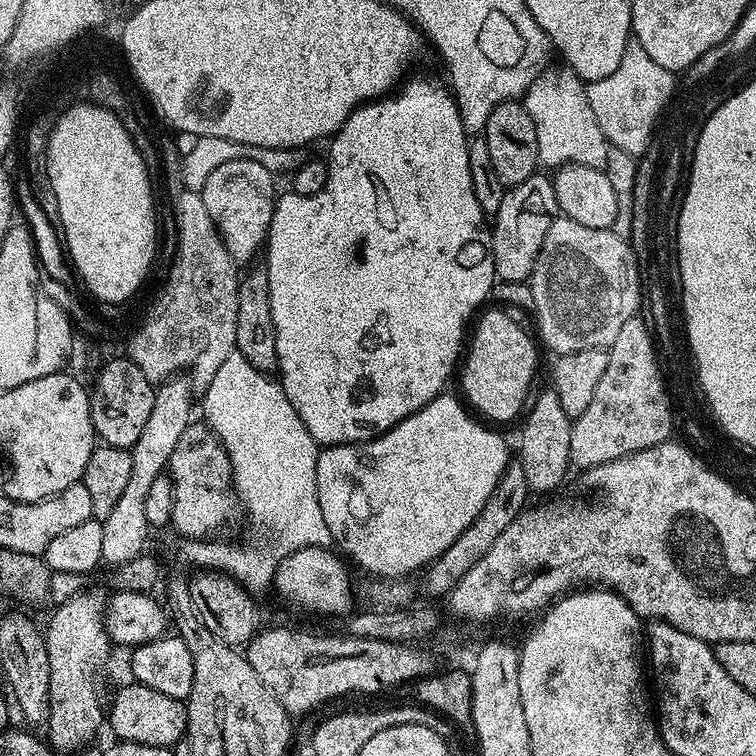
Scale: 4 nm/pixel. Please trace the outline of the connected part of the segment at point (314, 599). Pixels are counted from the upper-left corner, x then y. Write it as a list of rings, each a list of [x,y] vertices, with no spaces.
[[[320,547],[300,548],[296,552],[291,552],[276,567],[274,589],[276,588],[277,594],[290,607],[297,608],[300,612],[309,612],[312,616],[347,617],[354,608],[352,580],[348,577],[348,568],[343,564],[345,561],[331,547],[330,549]]]

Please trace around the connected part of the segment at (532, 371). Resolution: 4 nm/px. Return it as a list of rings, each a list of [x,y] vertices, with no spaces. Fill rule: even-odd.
[[[503,310],[483,312],[479,313],[480,321],[478,321],[479,316],[475,321],[476,329],[474,329],[475,324],[471,329],[470,343],[467,345],[466,355],[462,360],[465,396],[463,399],[481,417],[489,416],[489,418],[484,417],[489,421],[512,420],[516,415],[517,417],[521,415],[529,399],[528,387],[531,386],[532,379],[536,376],[537,341],[535,339],[532,341],[533,337],[530,333],[520,329],[511,318],[506,318]],[[524,399],[526,399],[525,404]],[[520,407],[522,407],[521,412]]]

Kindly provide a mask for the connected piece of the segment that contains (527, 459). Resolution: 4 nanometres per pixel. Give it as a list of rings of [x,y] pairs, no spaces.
[[[545,390],[536,401],[531,401],[524,425],[520,428],[520,457],[518,463],[522,474],[526,474],[526,482],[533,493],[552,492],[570,473],[570,430],[573,417],[562,410],[562,402],[558,394]]]

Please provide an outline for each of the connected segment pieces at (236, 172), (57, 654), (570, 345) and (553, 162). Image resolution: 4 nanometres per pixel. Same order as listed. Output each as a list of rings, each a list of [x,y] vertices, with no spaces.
[[[244,159],[223,162],[222,166],[218,166],[213,170],[213,173],[206,180],[206,184],[202,189],[206,210],[210,210],[210,218],[214,218],[214,226],[220,231],[226,250],[237,265],[244,266],[252,262],[247,262],[247,260],[254,259],[256,251],[259,248],[261,251],[265,247],[268,238],[268,227],[278,203],[276,182],[278,182],[277,177],[272,175],[265,166],[260,166],[257,162]]]
[[[89,587],[80,592],[70,602],[55,605],[52,617],[48,620],[48,628],[43,629],[46,654],[50,658],[50,692],[48,698],[48,723],[46,725],[47,743],[57,753],[79,753],[80,749],[87,748],[100,732],[100,724],[105,723],[106,712],[100,709],[100,692],[96,689],[96,672],[100,672],[108,664],[108,651],[114,648],[108,638],[108,631],[104,628],[104,610],[106,607],[105,593]]]
[[[563,214],[557,215],[556,221],[552,223],[550,226],[550,230],[546,230],[546,242],[542,242],[542,250],[538,254],[538,258],[534,262],[534,270],[532,271],[531,277],[530,277],[530,285],[533,290],[534,294],[534,306],[535,306],[535,311],[534,311],[534,324],[535,327],[538,329],[540,328],[540,336],[539,339],[542,341],[544,339],[544,344],[546,347],[549,348],[550,351],[552,351],[552,354],[555,354],[556,356],[561,356],[562,354],[574,354],[578,350],[594,350],[595,348],[603,348],[605,350],[611,348],[612,343],[614,342],[614,338],[618,338],[618,334],[620,331],[622,331],[622,325],[625,324],[626,322],[630,322],[630,318],[634,315],[637,315],[641,311],[642,308],[642,279],[641,279],[641,265],[638,263],[638,256],[634,253],[633,245],[629,243],[627,240],[623,240],[622,238],[618,238],[617,234],[614,234],[611,230],[611,228],[603,228],[602,230],[594,230],[590,226],[582,226],[582,222],[574,222],[569,218],[569,216],[565,216]]]
[[[559,67],[545,68],[522,97],[524,109],[534,122],[534,134],[538,134],[541,165],[549,170],[563,168],[565,164],[603,169],[610,145],[602,134],[602,126],[598,126],[598,118],[594,118],[594,110],[590,110],[585,81],[571,68]]]

